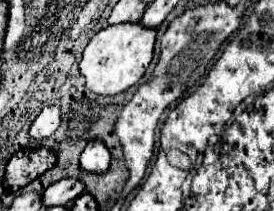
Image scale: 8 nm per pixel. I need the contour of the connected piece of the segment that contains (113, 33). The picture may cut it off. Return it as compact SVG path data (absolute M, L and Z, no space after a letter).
M140 22L108 26L98 34L94 34L88 46L84 48L84 56L80 62L80 72L86 78L86 88L102 96L114 96L134 86L140 80L138 72L146 72L146 68L152 62L154 40L156 30L146 28Z

